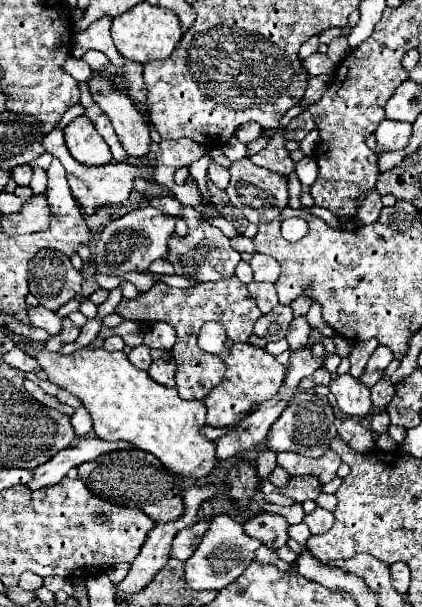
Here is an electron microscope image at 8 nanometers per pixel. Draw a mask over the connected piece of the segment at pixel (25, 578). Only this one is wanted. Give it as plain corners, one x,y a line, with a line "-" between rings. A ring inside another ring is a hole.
23,572
21,580
19,580
19,586
23,590
37,590
37,588
43,586
43,578
37,576
37,574
33,574
33,572

